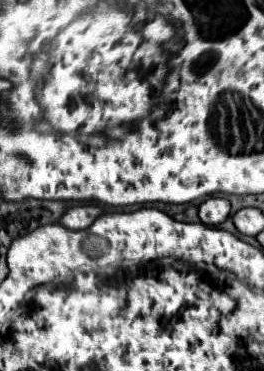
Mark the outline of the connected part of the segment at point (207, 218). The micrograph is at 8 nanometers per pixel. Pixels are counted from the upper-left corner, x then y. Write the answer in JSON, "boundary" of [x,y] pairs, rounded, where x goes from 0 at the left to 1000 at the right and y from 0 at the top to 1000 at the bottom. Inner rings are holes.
{"boundary":[[[792,531],[754,553],[754,590],[777,606],[837,606],[867,585],[875,553],[845,531]]]}

